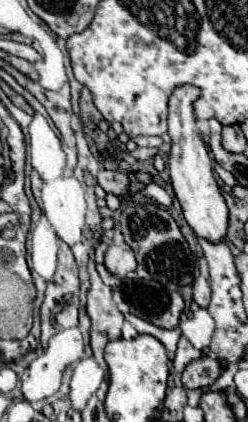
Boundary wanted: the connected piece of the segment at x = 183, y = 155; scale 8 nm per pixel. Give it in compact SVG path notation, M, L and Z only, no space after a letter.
M177 87L169 101L169 137L171 137L171 157L169 157L169 171L171 171L171 185L181 203L185 221L195 231L197 237L207 239L211 243L221 243L227 237L229 229L229 207L221 189L213 177L211 157L201 141L197 131L195 115L193 115L193 101L199 97L197 87Z

